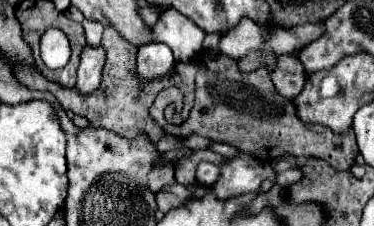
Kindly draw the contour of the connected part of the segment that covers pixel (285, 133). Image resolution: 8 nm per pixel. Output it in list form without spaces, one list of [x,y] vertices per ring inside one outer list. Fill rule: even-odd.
[[[206,54],[198,60],[198,66],[200,68],[196,74],[194,108],[190,110],[186,122],[182,122],[180,126],[170,124],[170,134],[200,134],[216,142],[230,142],[236,148],[242,148],[242,152],[248,152],[262,162],[272,162],[272,158],[292,154],[304,158],[322,158],[336,170],[350,170],[350,166],[354,164],[354,158],[358,154],[354,132],[348,130],[344,134],[334,134],[326,126],[302,124],[302,120],[298,120],[294,112],[292,100],[282,100],[282,96],[274,92],[274,84],[266,68],[258,68],[254,72],[240,72],[234,58],[220,56],[214,60]]]

